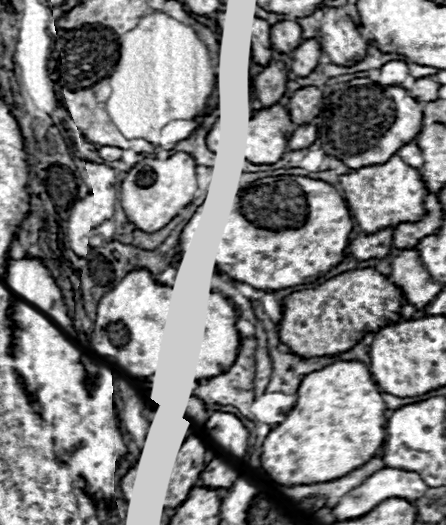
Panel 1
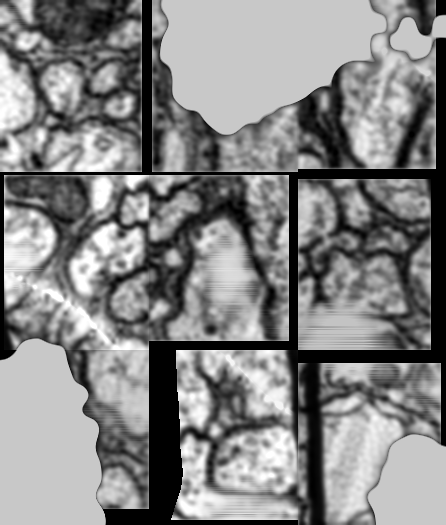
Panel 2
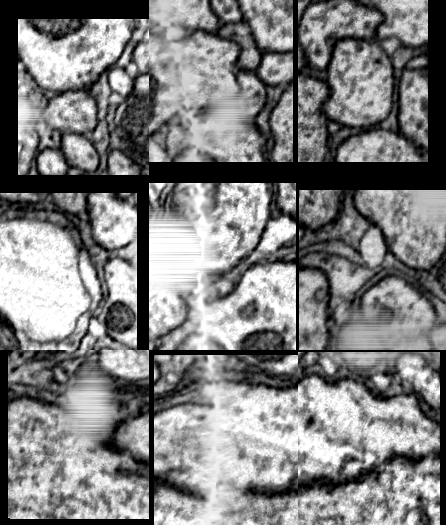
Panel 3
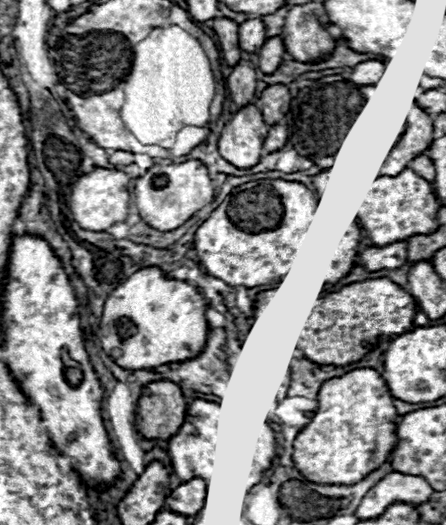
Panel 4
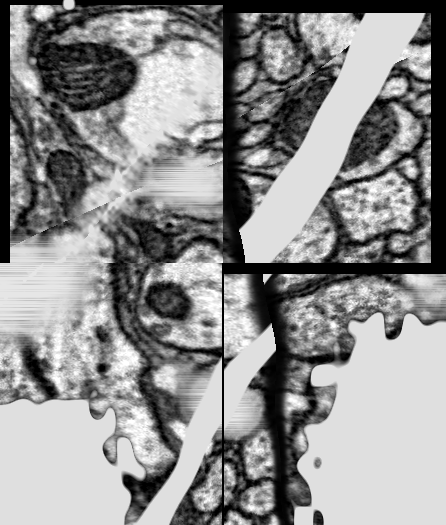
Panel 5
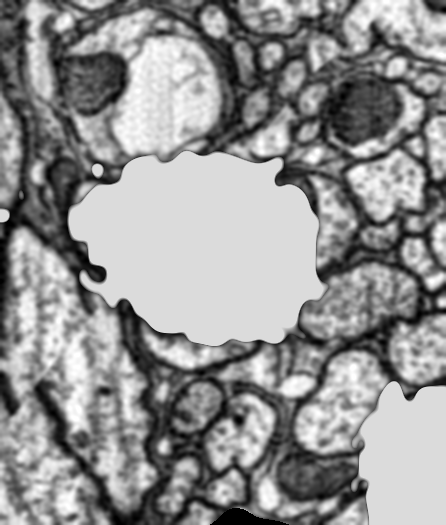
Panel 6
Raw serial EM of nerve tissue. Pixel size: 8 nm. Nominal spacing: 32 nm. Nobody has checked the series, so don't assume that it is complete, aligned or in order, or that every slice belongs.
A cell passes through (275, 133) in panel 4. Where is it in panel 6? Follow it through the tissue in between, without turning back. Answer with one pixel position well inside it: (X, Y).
(313, 127)

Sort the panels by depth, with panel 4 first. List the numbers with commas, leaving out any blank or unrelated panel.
4, 1, 5, 2, 6, 3

